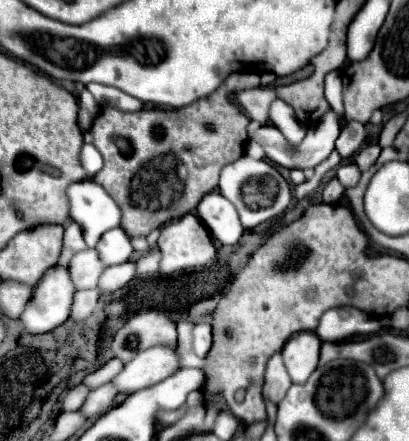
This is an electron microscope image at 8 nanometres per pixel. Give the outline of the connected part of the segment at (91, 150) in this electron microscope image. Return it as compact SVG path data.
M84 143L84 146L82 146L80 160L82 160L82 166L86 168L87 173L99 172L104 164L100 152L94 148L94 145L88 143Z

